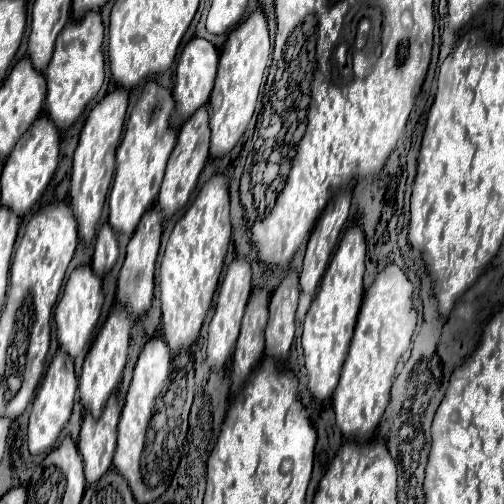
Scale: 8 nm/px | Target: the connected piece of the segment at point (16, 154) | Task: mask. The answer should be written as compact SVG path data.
M41 116L21 136L21 140L17 142L17 146L13 148L13 152L5 162L1 178L1 206L17 212L17 216L25 216L47 188L57 168L57 162L59 162L59 132L57 128L53 128L53 124L49 124L47 116Z

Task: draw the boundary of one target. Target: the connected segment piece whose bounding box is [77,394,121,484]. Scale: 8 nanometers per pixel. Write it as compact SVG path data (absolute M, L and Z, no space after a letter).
M113 394L99 420L87 420L87 414L83 418L77 448L85 462L87 484L95 484L111 468L117 446L119 416L121 416L121 406L117 394Z

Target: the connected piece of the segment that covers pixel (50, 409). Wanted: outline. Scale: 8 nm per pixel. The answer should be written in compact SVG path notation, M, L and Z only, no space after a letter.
M57 350L53 362L47 368L47 374L41 380L39 392L33 400L31 406L31 414L29 414L29 434L27 434L27 444L29 444L29 452L31 454L43 454L49 452L63 426L67 424L69 416L73 410L73 402L75 402L75 392L77 392L77 378L75 378L75 370L73 370L73 358L67 356L65 352Z

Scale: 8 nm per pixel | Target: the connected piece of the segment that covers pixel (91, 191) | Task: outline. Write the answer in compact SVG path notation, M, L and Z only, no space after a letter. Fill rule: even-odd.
M123 88L109 92L87 116L87 122L79 136L79 146L73 158L73 178L71 178L71 210L79 222L79 238L89 246L97 234L97 222L103 212L103 204L115 172L115 152L121 142L121 132L125 124L129 94Z

